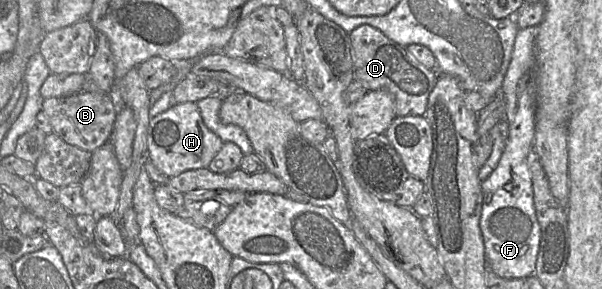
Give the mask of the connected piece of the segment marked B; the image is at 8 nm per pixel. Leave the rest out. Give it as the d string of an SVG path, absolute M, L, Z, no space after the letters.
M98 90L44 99L41 111L46 114L53 134L67 144L90 153L109 141L116 119L112 96Z

